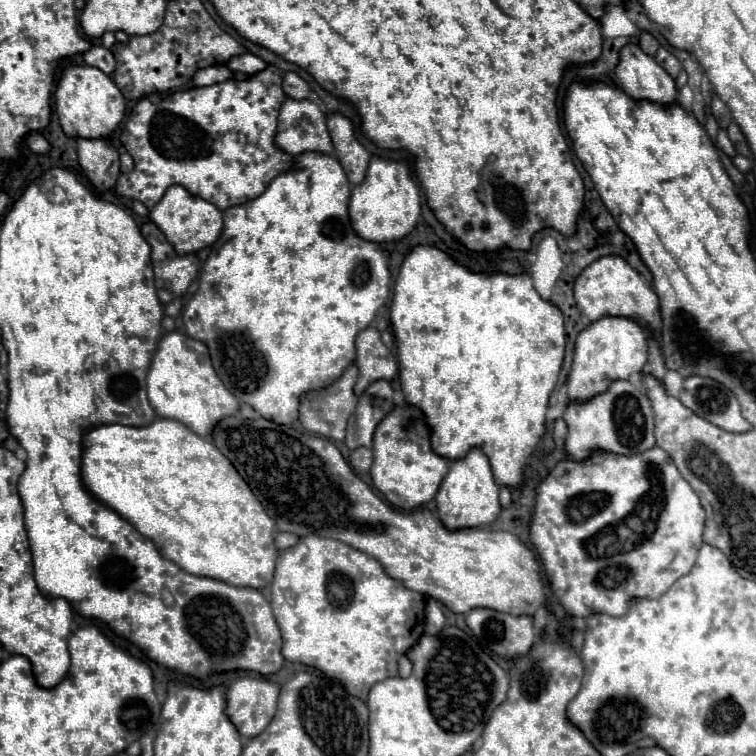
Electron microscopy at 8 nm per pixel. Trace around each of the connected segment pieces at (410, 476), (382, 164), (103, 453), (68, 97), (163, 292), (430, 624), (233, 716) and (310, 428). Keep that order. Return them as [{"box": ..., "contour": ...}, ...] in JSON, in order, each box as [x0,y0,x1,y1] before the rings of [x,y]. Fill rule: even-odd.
[{"box":[373,404,447,510],"contour":[[[397,404],[377,426],[373,436],[373,486],[397,508],[415,510],[435,498],[441,480],[447,474],[447,460],[431,450],[429,428],[419,408]]]},{"box":[349,158,421,244],"contour":[[[373,158],[363,184],[353,188],[351,202],[349,202],[349,216],[355,234],[359,238],[365,238],[367,242],[389,244],[405,238],[415,228],[419,214],[421,214],[419,188],[409,176],[407,164]]]},{"box":[81,420,277,590],"contour":[[[155,420],[149,426],[143,428],[133,428],[133,426],[121,426],[121,424],[109,424],[109,426],[99,426],[93,428],[85,438],[83,438],[83,464],[81,464],[81,474],[83,474],[83,482],[87,486],[87,490],[101,500],[103,504],[107,504],[111,510],[115,510],[117,514],[121,514],[127,522],[131,522],[143,536],[151,538],[157,548],[161,550],[161,554],[167,560],[173,560],[179,568],[183,568],[189,574],[195,576],[207,576],[207,578],[215,578],[215,580],[223,580],[231,586],[241,586],[241,588],[255,588],[261,590],[265,586],[269,586],[269,582],[273,580],[273,566],[277,560],[277,546],[275,546],[275,532],[277,526],[273,522],[273,518],[269,518],[269,514],[265,514],[265,508],[261,506],[261,502],[257,502],[257,496],[249,490],[247,482],[237,474],[235,466],[217,450],[217,446],[213,446],[213,442],[197,436],[193,430],[189,430],[185,424],[177,422],[177,420]]]},{"box":[55,66,125,138],"contour":[[[69,66],[55,90],[55,106],[63,132],[69,138],[107,138],[125,116],[125,98],[113,80],[93,66]]]},{"box":[141,222,199,304],"contour":[[[153,222],[143,224],[141,232],[151,246],[157,296],[163,304],[167,304],[175,296],[183,296],[187,292],[191,280],[199,272],[199,260],[195,254],[187,254],[187,256],[175,254],[173,246],[167,242],[167,238]]]},{"box":[427,600,445,634],"contour":[[[427,600],[427,634],[439,634],[445,628],[445,616],[437,604],[437,600]]]},{"box":[227,676,279,738],"contour":[[[243,676],[227,688],[229,720],[243,738],[255,738],[271,722],[279,688],[267,678]]]},{"box":[299,364,357,440],"contour":[[[351,364],[335,384],[323,388],[323,390],[305,394],[301,398],[301,406],[299,406],[301,426],[311,434],[319,434],[319,436],[325,436],[329,440],[343,440],[345,430],[347,430],[347,420],[349,420],[349,416],[353,414],[353,410],[357,406],[357,396],[353,394],[355,378],[357,378],[357,366]]]}]

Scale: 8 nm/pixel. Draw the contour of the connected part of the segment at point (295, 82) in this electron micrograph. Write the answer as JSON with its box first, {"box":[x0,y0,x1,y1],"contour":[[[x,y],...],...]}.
{"box":[283,72,309,100],"contour":[[[287,72],[285,78],[283,78],[283,92],[285,92],[289,98],[293,98],[293,100],[303,100],[303,98],[309,96],[309,86],[307,86],[307,82],[305,82],[301,76],[297,76],[295,72]]]}

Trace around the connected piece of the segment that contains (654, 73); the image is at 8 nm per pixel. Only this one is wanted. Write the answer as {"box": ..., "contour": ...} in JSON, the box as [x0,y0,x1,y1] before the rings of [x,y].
{"box":[617,44,677,106],"contour":[[[627,44],[621,50],[617,66],[619,86],[633,100],[647,100],[663,106],[677,102],[675,80],[637,44]]]}

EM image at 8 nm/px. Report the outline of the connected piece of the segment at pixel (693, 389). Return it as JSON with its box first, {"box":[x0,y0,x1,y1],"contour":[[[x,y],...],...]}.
{"box":[679,376,751,432],"contour":[[[689,376],[685,380],[679,400],[697,416],[727,432],[747,432],[751,424],[741,416],[735,394],[729,388],[717,384],[719,382],[713,378]]]}

